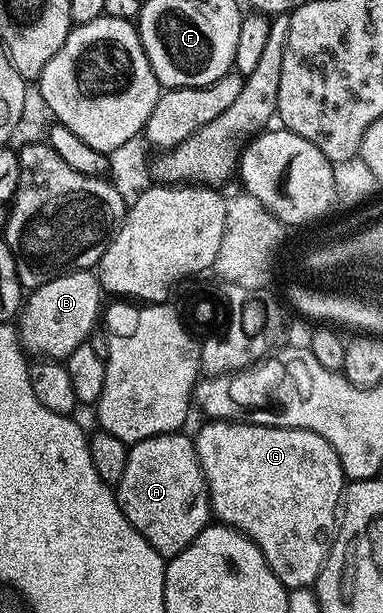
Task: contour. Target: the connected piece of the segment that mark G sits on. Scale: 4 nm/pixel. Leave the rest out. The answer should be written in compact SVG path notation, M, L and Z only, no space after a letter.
M210 419L205 423L207 425L194 437L194 446L200 459L200 467L204 471L206 482L210 488L210 508L213 516L221 524L230 525L233 529L238 529L253 539L265 555L268 567L278 576L280 583L286 586L287 590L305 589L313 586L325 569L326 560L330 558L330 550L336 540L336 530L340 525L340 506L344 500L344 478L336 451L327 441L320 439L320 435L303 429L281 429L267 425L247 425L244 421L219 421L217 419Z

